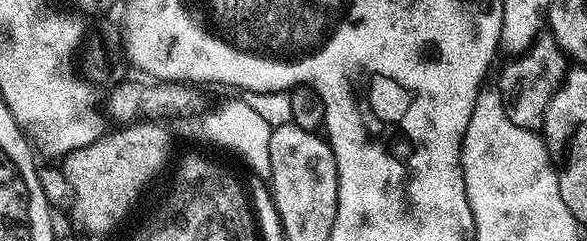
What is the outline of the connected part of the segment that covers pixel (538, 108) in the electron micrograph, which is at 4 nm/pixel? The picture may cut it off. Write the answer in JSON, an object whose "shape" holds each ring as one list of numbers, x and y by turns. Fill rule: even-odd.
{"shape":[[542,34,527,52,513,60,516,61,505,66,504,73,498,81,504,103,508,106,510,122,514,122,514,126,523,128,543,129,544,115,547,114,552,99,556,97,556,92,566,77,565,54,552,35]]}

